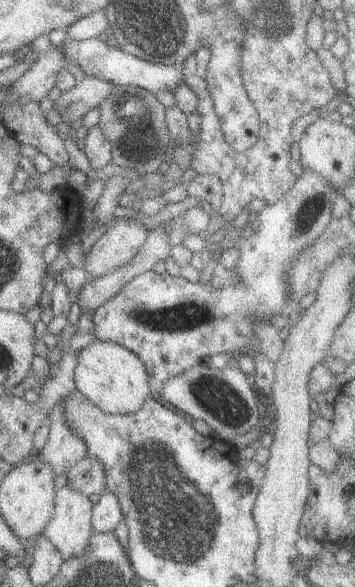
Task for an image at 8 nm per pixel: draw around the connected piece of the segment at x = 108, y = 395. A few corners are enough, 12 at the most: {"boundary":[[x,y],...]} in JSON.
{"boundary":[[117,343],[77,353],[73,384],[107,414],[135,412],[147,371]]}

